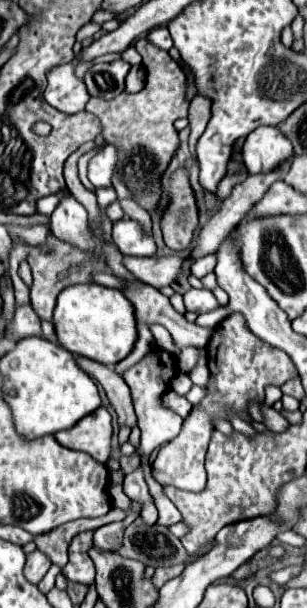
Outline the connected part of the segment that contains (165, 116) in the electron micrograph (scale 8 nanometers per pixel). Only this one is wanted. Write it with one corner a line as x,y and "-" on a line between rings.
140,37
134,43
136,51
142,55
142,65
146,69
146,85
140,93
122,93
118,97
114,97
112,101
104,101
104,99
96,99
92,97
86,105
86,111
96,115
102,121
102,137
108,145
114,145
118,151
118,161
116,161
116,173
112,173
112,187
120,199
136,199
136,203
140,203
140,207
144,207
146,211
154,213
158,209
158,201
160,201
160,177
162,173
168,169
180,139
178,139
178,131
174,129
174,121
180,117
188,115
188,101
184,97
184,73
178,67
178,63
168,55
168,51
162,51
158,47
154,47
152,43
148,43
144,37

